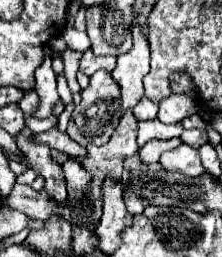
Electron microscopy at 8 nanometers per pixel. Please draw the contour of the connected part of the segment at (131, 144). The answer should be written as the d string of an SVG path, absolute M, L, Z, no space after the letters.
M127 110L119 122L119 126L113 130L111 140L105 146L87 146L87 158L77 158L91 174L91 200L93 200L93 226L101 218L101 182L107 174L113 178L121 178L123 172L123 160L131 154L139 152L137 146L137 120L133 116L133 110Z

